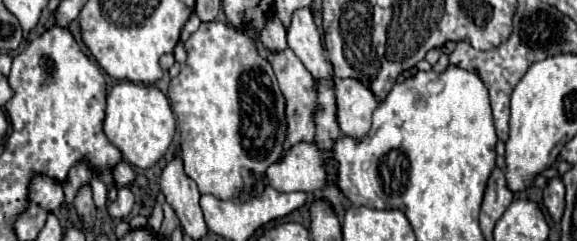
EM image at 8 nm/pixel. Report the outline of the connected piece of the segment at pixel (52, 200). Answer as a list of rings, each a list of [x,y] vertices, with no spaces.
[[[34,175],[28,189],[30,189],[30,199],[38,203],[44,211],[56,211],[64,201],[62,185],[48,175]]]

